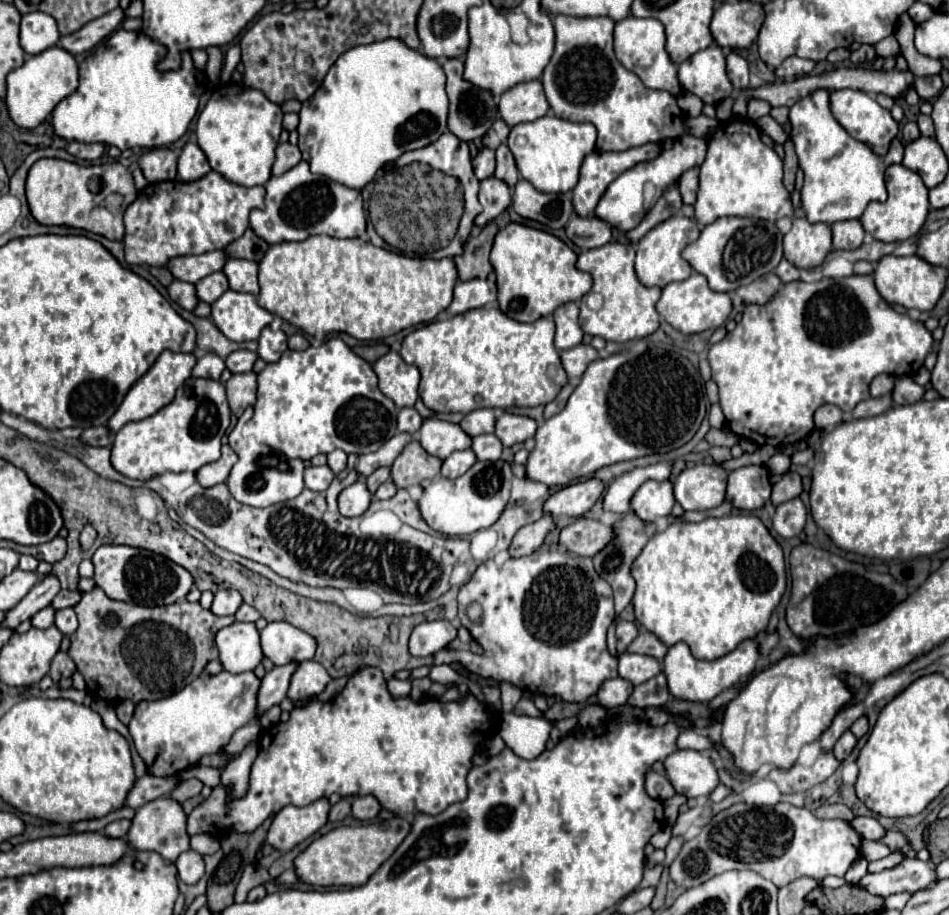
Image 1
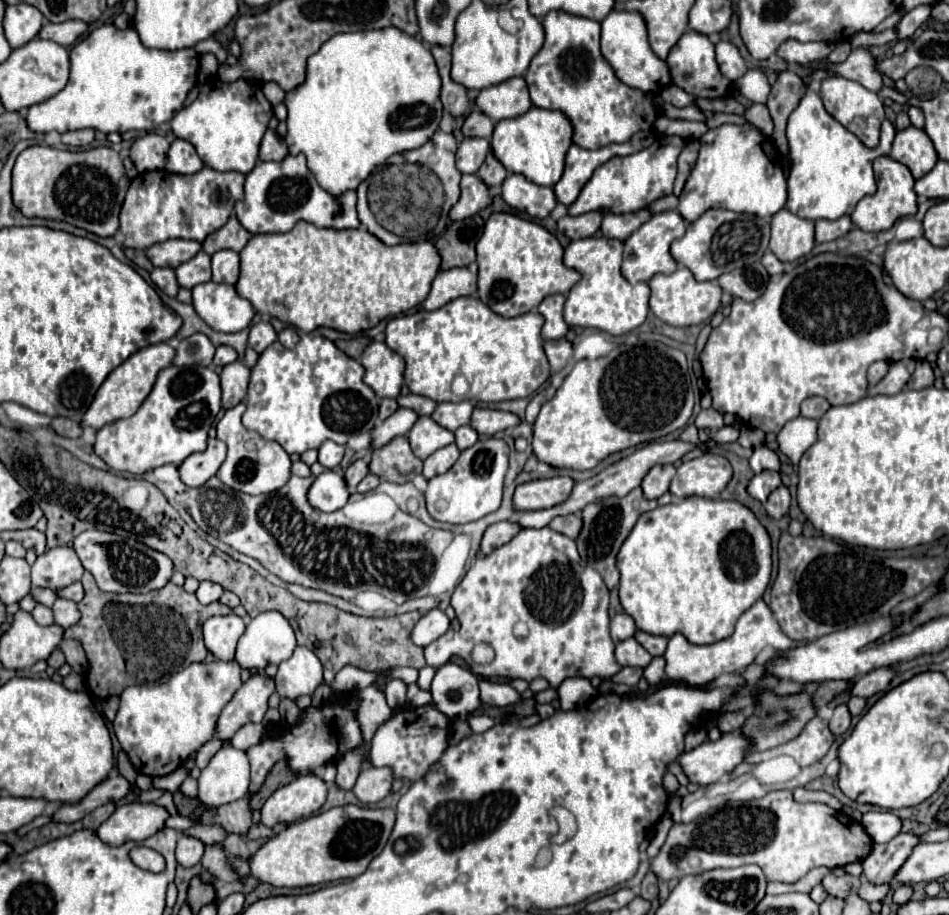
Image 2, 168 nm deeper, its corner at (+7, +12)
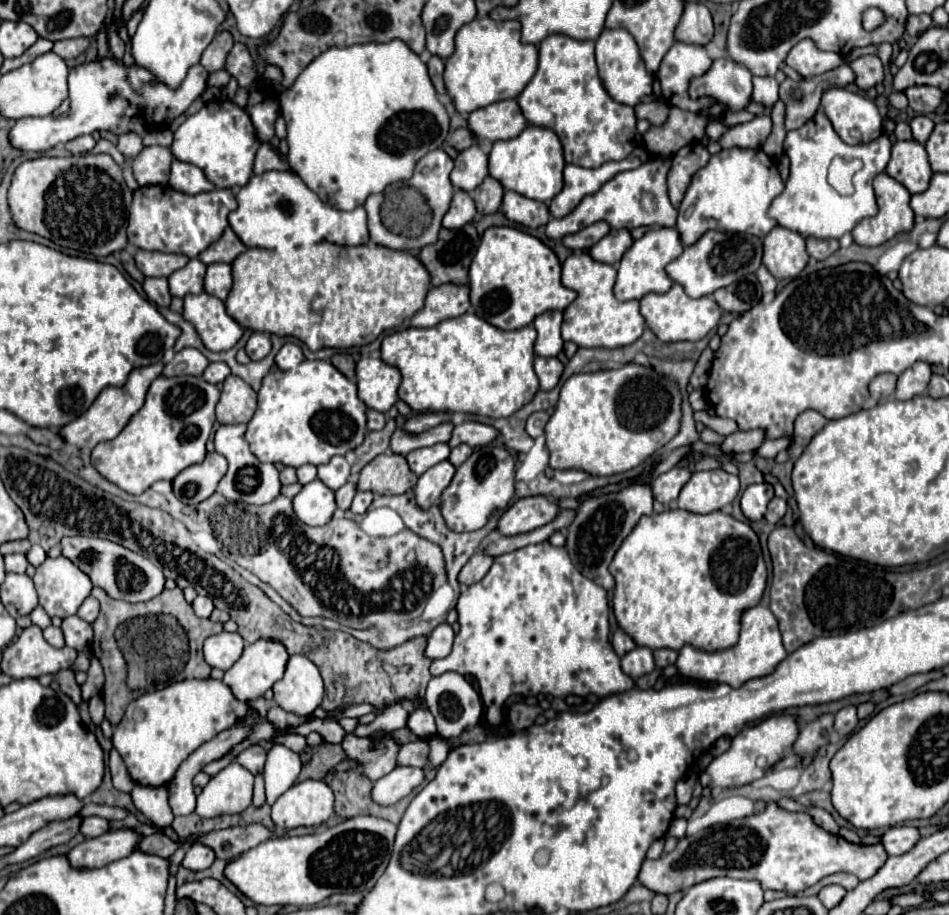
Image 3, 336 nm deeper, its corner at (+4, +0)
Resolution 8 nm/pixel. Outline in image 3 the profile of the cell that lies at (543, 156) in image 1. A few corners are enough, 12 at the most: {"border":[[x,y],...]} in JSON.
{"border":[[529,125],[495,141],[489,175],[549,203],[563,189],[555,131]]}

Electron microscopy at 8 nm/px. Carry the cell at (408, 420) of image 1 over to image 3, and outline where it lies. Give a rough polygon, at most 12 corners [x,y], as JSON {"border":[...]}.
{"border":[[367,411],[367,429],[377,431],[385,427],[383,413]]}

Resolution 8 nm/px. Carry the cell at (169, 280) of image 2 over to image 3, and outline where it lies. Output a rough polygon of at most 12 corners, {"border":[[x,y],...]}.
{"border":[[147,277],[143,291],[159,307],[171,303],[165,277]]}

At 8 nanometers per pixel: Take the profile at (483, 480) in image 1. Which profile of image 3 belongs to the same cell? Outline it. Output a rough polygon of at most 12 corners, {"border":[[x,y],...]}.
{"border":[[501,445],[475,447],[441,495],[453,531],[475,531],[515,495]]}

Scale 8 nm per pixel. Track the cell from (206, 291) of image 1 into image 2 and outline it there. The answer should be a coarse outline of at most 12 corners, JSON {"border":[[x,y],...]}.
{"border":[[200,251],[176,267],[180,287],[212,279],[210,255]]}

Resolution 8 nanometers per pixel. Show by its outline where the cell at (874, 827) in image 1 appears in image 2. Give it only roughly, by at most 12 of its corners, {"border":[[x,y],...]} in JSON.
{"border":[[868,811],[862,827],[874,843],[900,833],[900,819],[890,811]]}

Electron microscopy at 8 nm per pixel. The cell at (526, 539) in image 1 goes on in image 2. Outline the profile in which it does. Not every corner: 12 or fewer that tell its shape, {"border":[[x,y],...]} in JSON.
{"border":[[500,521],[486,529],[480,553],[508,543],[522,525]]}

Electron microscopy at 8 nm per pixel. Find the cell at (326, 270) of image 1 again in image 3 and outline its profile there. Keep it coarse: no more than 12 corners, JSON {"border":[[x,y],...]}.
{"border":[[323,241],[231,263],[227,315],[311,351],[425,305],[417,257]]}

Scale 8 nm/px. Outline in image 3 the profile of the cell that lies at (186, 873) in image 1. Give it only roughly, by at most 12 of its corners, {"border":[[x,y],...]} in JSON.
{"border":[[197,843],[187,851],[183,867],[191,871],[211,867],[215,851]]}

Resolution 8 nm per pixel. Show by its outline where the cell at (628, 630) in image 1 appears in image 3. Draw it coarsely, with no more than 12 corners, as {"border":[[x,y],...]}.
{"border":[[621,629],[613,633],[611,645],[619,657],[635,649],[633,639]]}

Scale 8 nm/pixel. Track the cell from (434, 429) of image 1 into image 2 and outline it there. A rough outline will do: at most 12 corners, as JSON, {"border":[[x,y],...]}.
{"border":[[420,415],[408,431],[412,451],[426,459],[454,443],[454,433],[430,415]]}

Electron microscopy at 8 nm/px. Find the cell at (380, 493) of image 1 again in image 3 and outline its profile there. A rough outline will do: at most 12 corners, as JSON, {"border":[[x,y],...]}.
{"border":[[357,491],[351,511],[365,513],[373,501],[373,493]]}

